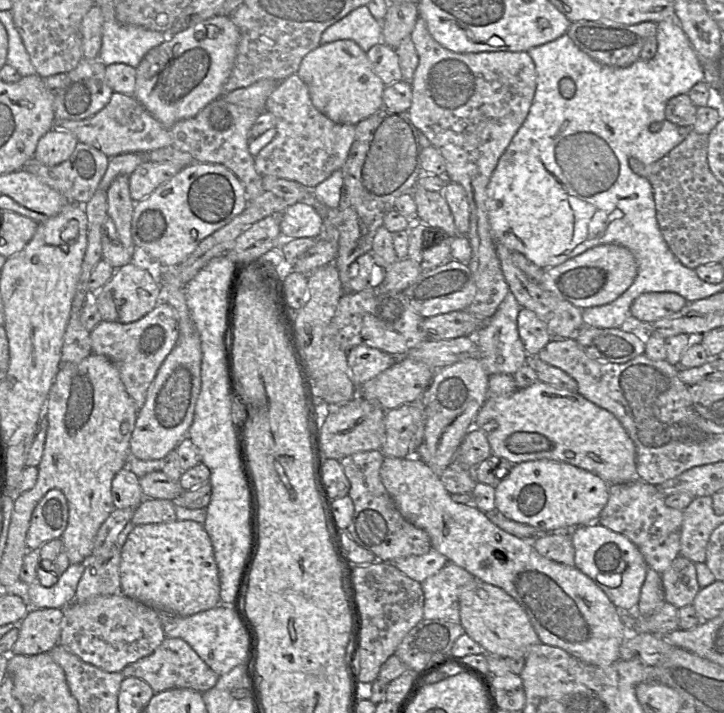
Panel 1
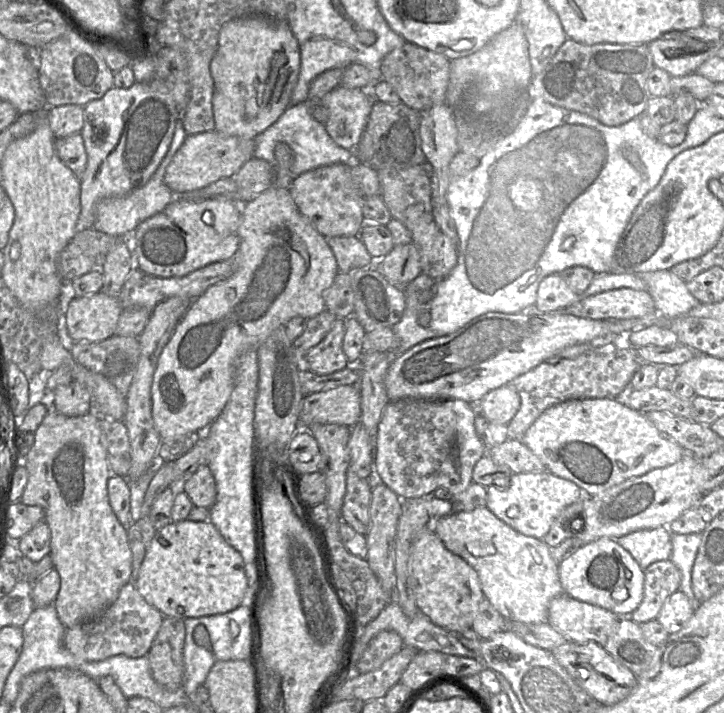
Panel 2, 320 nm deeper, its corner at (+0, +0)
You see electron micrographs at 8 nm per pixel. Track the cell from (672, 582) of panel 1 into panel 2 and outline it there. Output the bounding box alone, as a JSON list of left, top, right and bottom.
[629,559,681,624]

